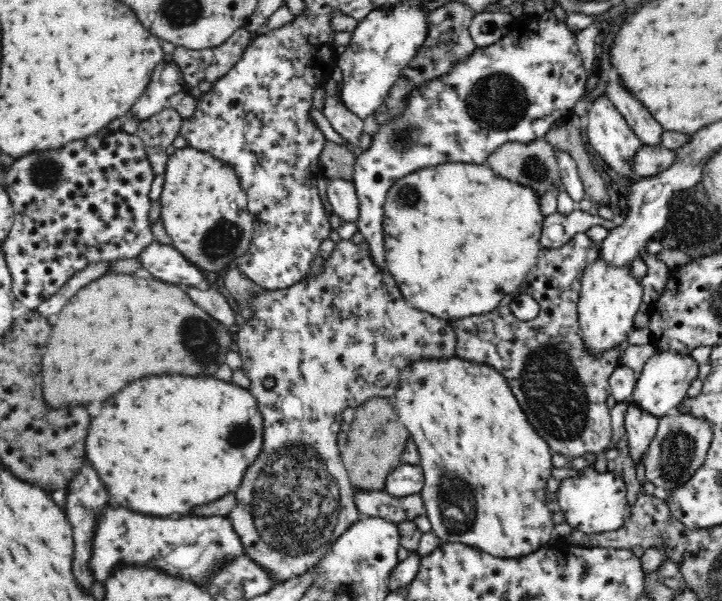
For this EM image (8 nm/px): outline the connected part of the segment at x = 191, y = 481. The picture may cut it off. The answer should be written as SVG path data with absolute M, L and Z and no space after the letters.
M162 374L162 376L148 376L130 382L124 386L118 394L108 398L104 402L102 412L92 420L87 439L85 451L87 459L92 463L96 472L100 474L102 482L108 486L108 492L112 494L114 502L130 508L134 512L144 512L144 514L156 514L156 516L170 516L170 514L186 514L196 506L202 506L206 502L214 502L222 498L228 492L236 492L242 478L246 474L248 467L255 463L263 447L264 418L259 411L256 398L244 388L240 388L231 381L225 382L212 376L174 376L172 374Z

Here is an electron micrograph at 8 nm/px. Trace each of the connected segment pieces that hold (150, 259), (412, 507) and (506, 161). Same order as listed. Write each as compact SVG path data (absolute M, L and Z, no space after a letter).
M154 241L137 256L142 262L142 272L150 272L152 276L173 285L187 287L207 287L205 272L172 246L162 245Z
M354 489L354 505L360 516L384 517L396 524L404 521L414 521L419 516L426 515L426 507L422 494L393 498L382 491L360 491Z
M536 139L529 143L506 143L503 145L488 156L486 162L498 176L504 176L504 178L524 186L531 186L540 195L544 194L558 180L560 172L554 144L544 141L544 139Z

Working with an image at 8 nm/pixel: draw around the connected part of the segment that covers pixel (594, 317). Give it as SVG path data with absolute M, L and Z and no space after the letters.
M601 253L588 264L582 276L581 291L577 302L580 333L588 351L600 355L614 348L634 329L634 316L643 302L642 283L633 275L631 264L608 264Z

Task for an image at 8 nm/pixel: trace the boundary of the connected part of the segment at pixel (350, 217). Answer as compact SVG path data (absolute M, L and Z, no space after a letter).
M329 179L326 197L331 206L331 214L336 214L341 222L357 222L359 200L353 183L344 179Z

